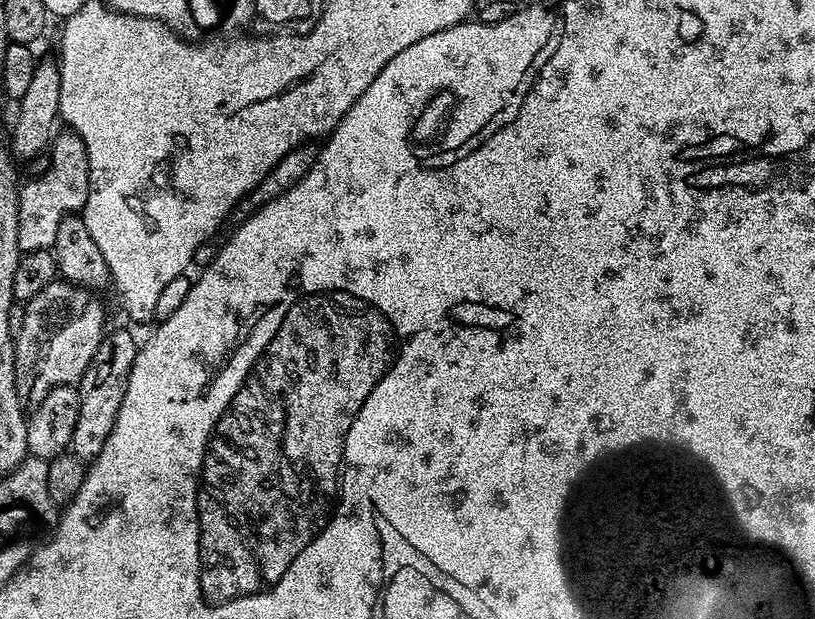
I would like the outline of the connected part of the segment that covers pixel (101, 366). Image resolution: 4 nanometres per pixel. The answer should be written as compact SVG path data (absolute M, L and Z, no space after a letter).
M120 328L117 332L109 331L100 341L86 374L82 374L78 385L80 389L78 426L74 426L70 445L70 452L78 460L91 462L98 454L102 454L102 446L106 446L106 438L110 438L110 430L114 430L114 422L118 418L118 410L126 394L128 375L134 366L137 351L138 340L135 340L126 329Z

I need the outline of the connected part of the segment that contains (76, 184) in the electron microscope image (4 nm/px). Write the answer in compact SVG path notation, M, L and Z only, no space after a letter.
M62 132L50 145L49 168L21 187L18 202L18 246L21 253L51 249L54 238L58 238L58 226L62 226L66 217L79 213L80 207L83 204L85 207L92 195L92 175L86 146L77 132Z

